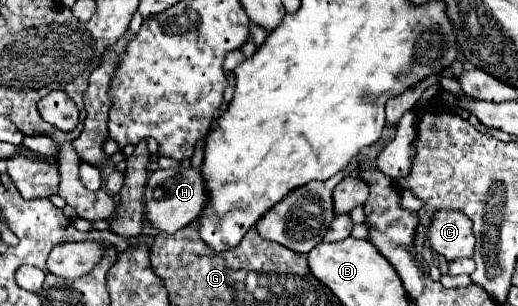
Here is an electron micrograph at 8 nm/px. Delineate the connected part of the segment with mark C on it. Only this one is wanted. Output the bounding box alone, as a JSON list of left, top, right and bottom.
[425,209,475,261]

